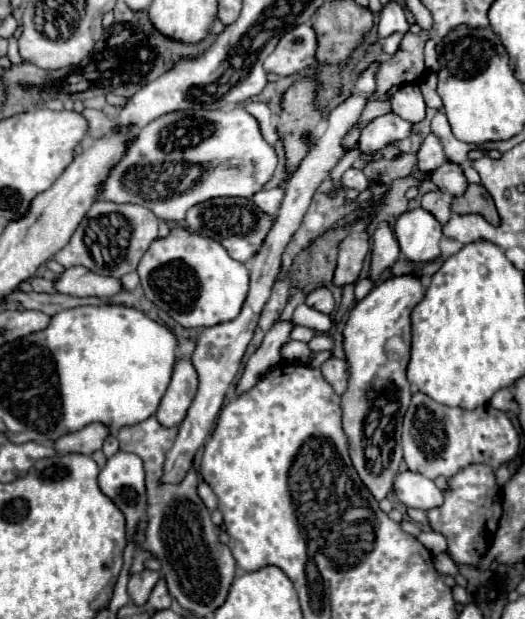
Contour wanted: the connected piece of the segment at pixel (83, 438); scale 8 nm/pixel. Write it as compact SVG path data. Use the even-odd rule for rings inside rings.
M91 423L75 433L63 435L55 441L55 449L59 453L83 453L83 455L91 455L95 451L101 449L103 441L107 439L107 435L111 433L111 429L103 423Z

